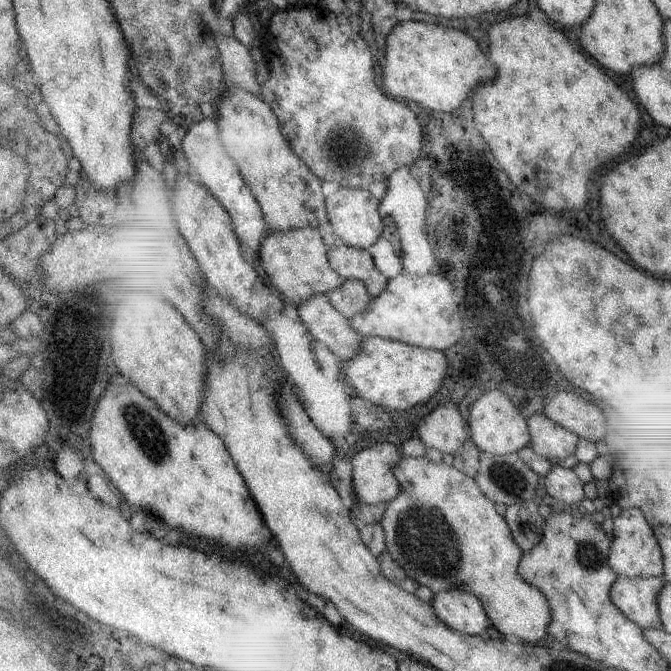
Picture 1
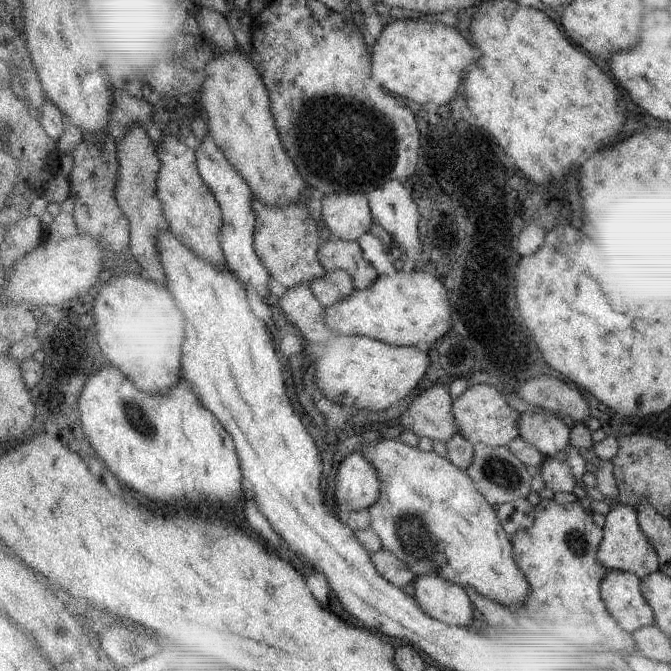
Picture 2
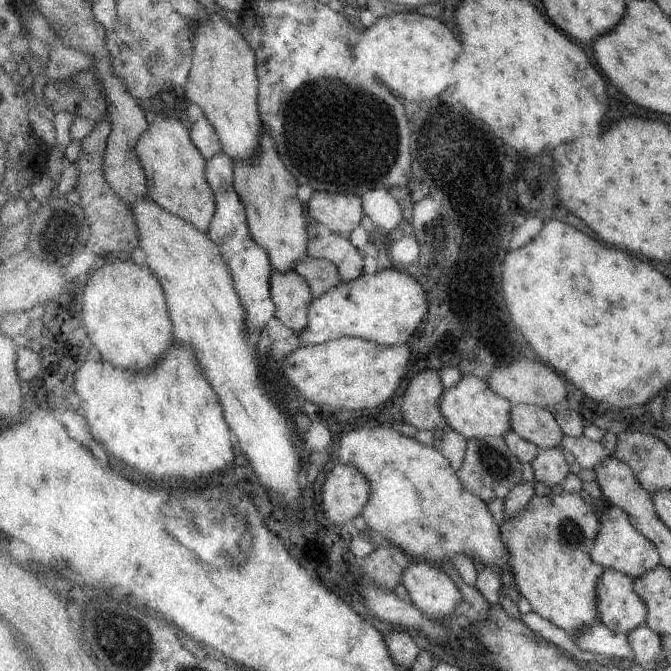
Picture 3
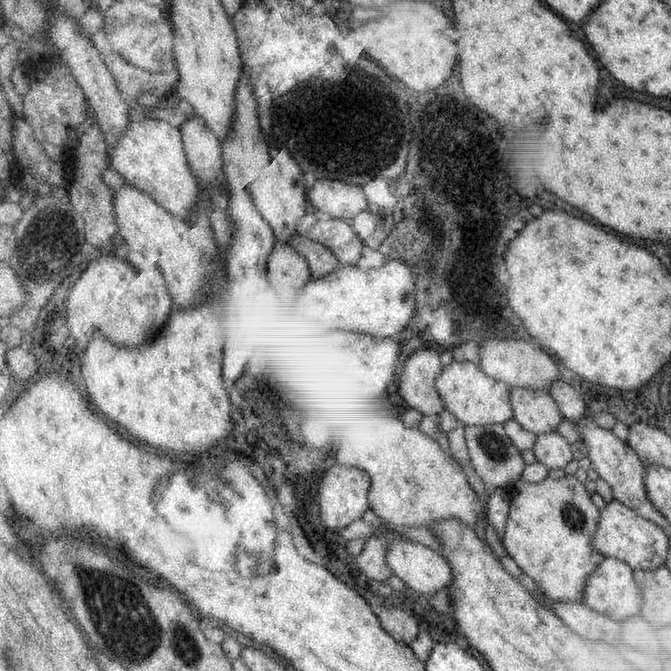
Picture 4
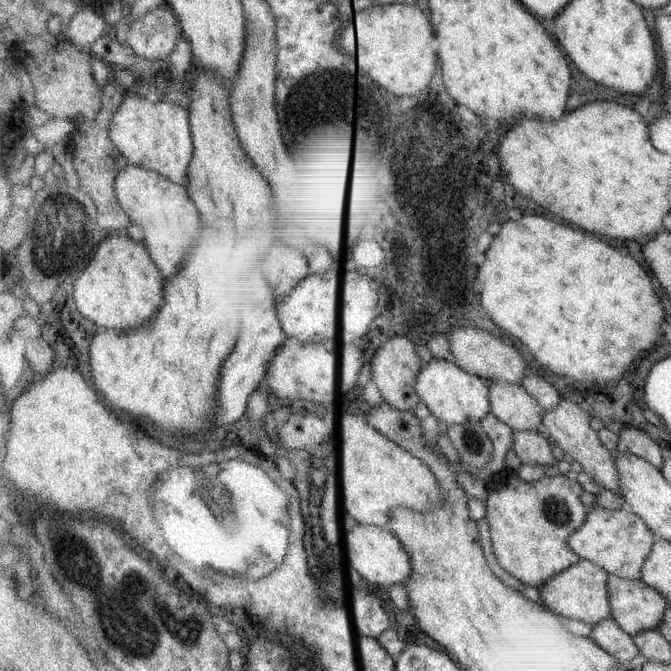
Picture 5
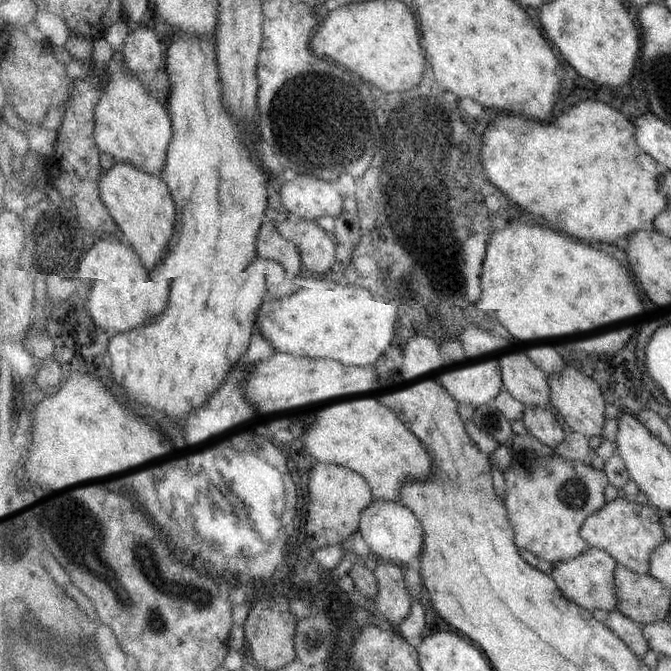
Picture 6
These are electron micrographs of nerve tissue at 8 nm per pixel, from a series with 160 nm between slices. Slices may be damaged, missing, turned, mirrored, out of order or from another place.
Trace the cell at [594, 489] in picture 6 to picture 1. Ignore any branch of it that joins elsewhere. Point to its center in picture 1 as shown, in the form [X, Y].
[572, 565]

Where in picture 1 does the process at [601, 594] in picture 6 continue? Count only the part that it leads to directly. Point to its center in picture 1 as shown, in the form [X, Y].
[637, 597]

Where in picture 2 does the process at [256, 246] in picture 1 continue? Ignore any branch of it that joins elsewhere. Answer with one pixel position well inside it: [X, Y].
[236, 196]

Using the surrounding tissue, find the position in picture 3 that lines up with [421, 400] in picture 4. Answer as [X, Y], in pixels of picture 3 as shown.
[413, 407]

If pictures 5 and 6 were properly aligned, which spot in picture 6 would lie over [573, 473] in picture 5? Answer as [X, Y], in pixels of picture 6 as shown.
[587, 462]

